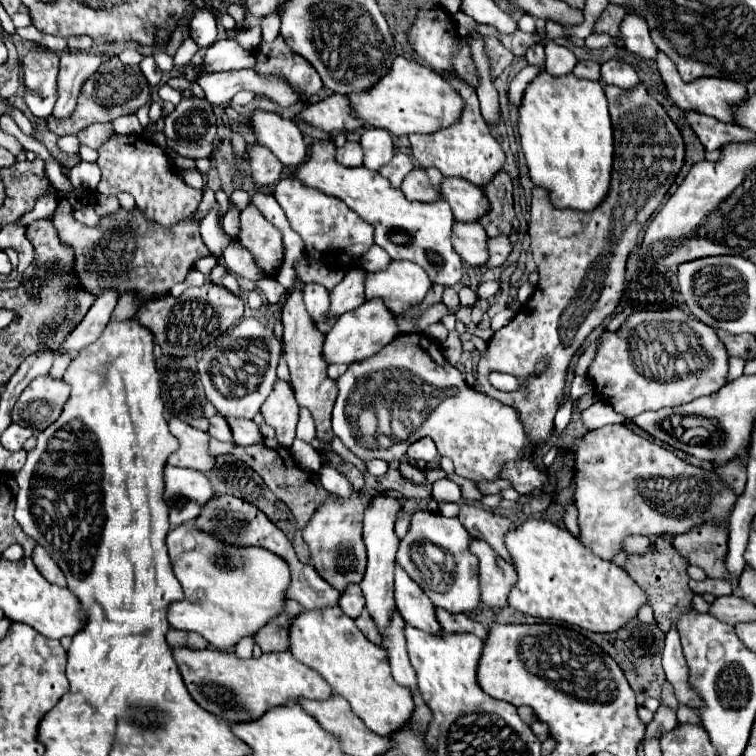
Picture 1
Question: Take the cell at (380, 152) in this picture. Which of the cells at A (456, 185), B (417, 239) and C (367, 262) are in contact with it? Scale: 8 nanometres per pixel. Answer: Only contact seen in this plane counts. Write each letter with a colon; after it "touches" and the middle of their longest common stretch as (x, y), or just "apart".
A: apart
B: touches (369, 168)
C: apart

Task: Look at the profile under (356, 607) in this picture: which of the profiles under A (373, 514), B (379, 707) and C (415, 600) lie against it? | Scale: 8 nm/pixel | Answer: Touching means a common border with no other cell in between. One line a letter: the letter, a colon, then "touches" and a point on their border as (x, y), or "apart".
A: touches (363, 595)
B: touches (345, 613)
C: apart

